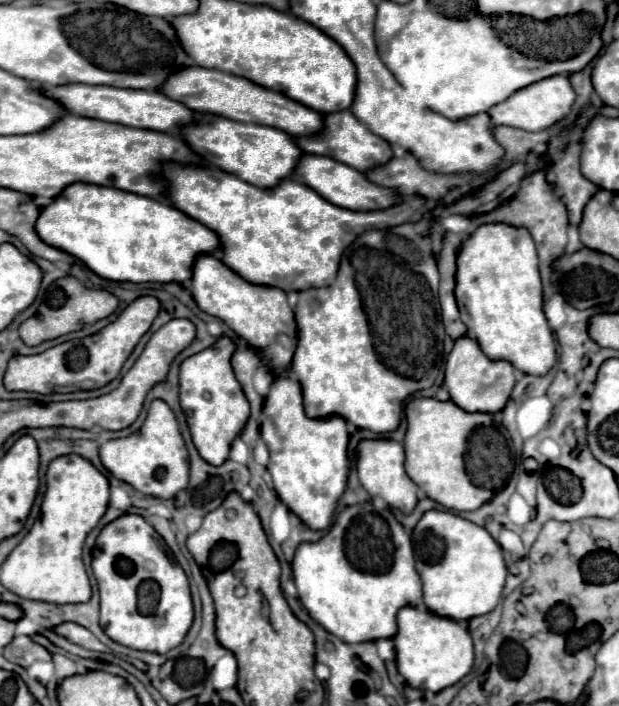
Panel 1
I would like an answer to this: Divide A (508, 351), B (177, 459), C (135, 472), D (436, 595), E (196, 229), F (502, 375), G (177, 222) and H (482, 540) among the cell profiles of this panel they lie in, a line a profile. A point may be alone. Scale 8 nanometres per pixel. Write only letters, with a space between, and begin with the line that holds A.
A
B C
D H
E G
F

